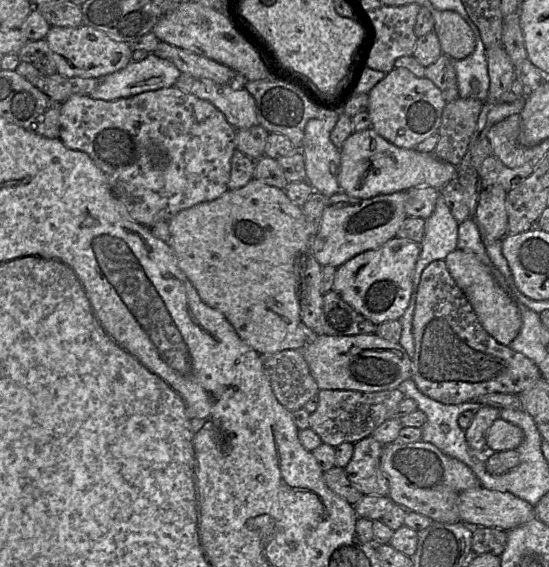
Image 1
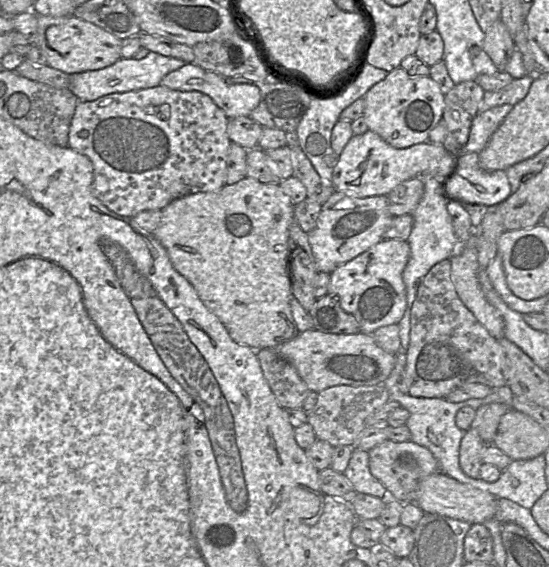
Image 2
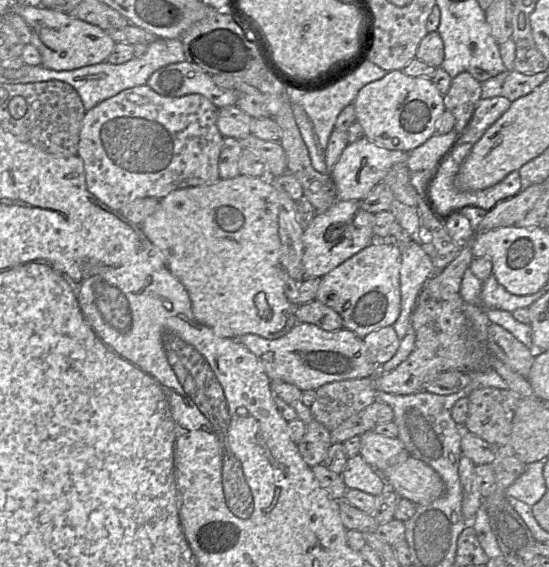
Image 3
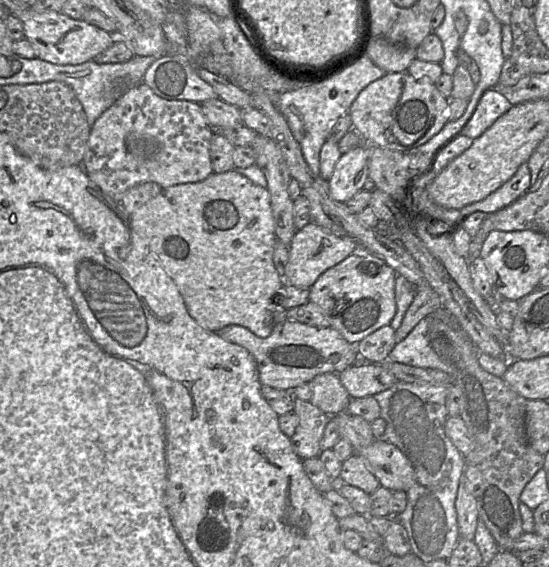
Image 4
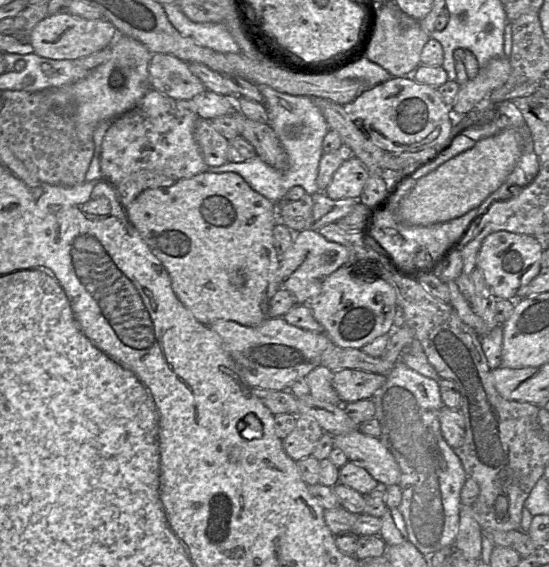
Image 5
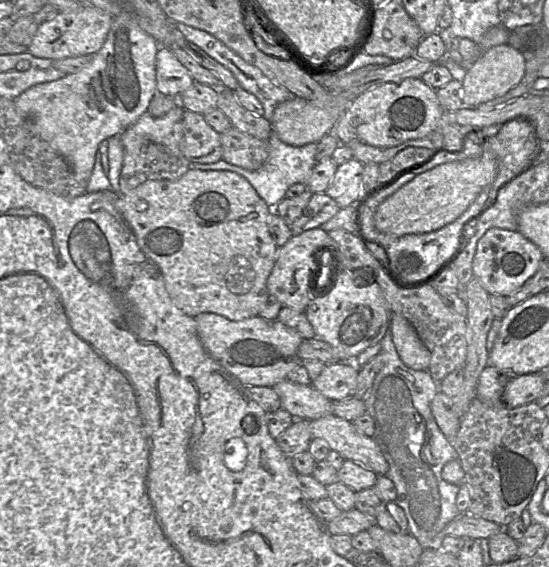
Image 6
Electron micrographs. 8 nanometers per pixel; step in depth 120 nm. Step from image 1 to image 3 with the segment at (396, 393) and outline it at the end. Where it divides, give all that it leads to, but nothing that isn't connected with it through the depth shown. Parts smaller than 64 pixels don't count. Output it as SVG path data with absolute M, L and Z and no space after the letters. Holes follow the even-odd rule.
M372 378L330 382L316 390L310 411L313 418L331 432L374 403L376 393Z

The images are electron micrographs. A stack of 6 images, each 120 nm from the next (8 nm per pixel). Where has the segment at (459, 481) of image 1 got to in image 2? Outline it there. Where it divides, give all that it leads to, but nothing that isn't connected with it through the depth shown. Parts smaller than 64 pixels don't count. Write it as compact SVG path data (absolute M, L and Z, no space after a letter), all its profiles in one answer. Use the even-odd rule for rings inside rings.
M385 440L369 453L369 468L388 491L388 496L402 503L415 502L421 481L427 476L440 471L439 464L431 451L413 441L394 442Z

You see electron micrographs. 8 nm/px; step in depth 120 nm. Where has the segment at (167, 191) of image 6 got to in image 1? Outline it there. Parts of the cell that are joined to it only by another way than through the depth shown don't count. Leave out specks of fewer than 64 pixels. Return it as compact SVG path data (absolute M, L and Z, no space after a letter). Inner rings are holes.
M257 179L250 180L245 186L237 189L228 189L215 200L199 203L191 208L182 210L169 221L170 239L167 242L177 258L179 268L187 276L197 290L200 298L210 307L221 312L235 329L239 337L245 341L259 355L274 354L288 349L303 349L305 340L300 328L299 291L302 278L302 256L311 251L313 235L303 213L302 207L292 202L283 189L268 185Z

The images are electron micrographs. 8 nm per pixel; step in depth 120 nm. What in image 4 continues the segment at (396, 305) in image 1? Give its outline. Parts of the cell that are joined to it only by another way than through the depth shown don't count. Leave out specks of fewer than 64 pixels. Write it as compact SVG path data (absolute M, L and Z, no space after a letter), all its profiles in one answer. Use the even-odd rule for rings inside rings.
M360 247L358 251L325 271L310 288L309 294L309 301L321 308L330 321L330 328L336 329L352 345L357 345L382 326L390 325L397 311L397 272L387 263L377 268L376 263L366 264L370 262L365 261L364 254L372 253Z

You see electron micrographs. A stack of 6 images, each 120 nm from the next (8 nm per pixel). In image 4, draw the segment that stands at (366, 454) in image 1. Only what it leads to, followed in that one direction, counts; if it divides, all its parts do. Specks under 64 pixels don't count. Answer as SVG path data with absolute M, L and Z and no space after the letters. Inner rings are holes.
M357 453L352 454L342 463L340 482L360 488L368 495L381 485L365 460Z

